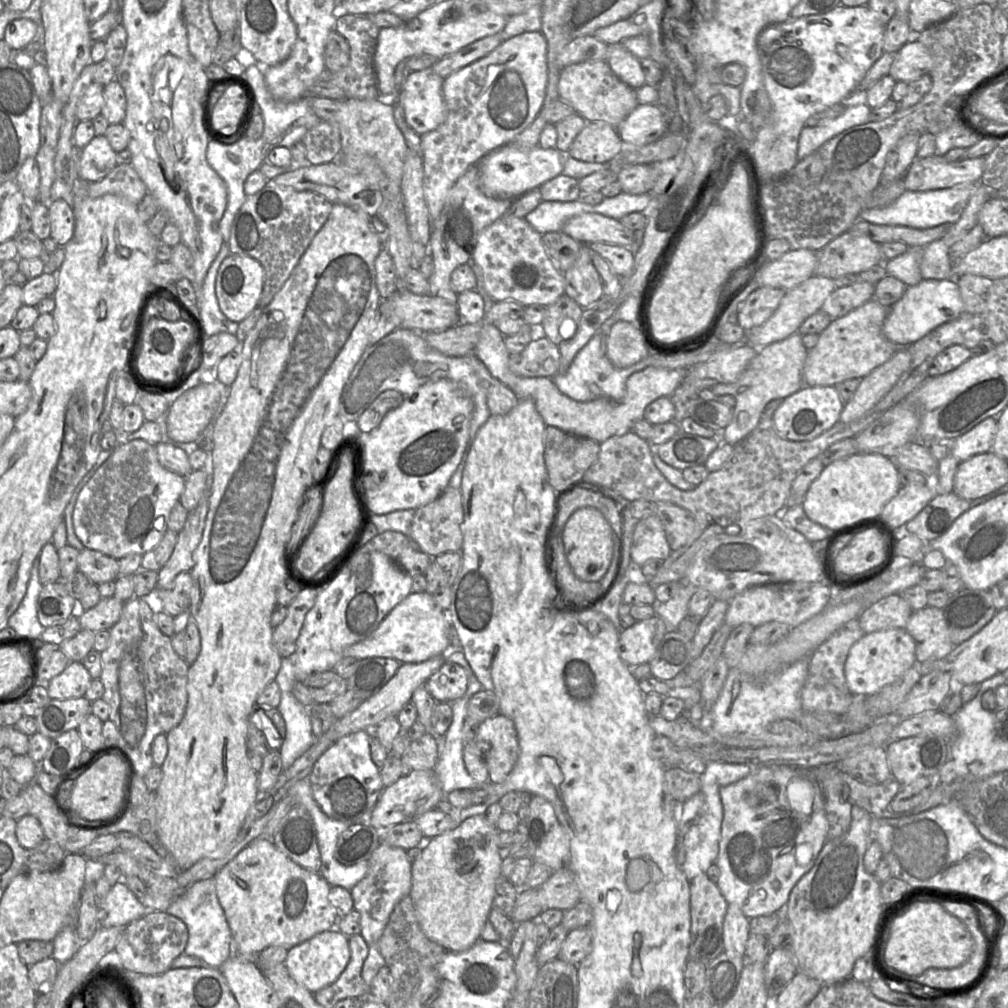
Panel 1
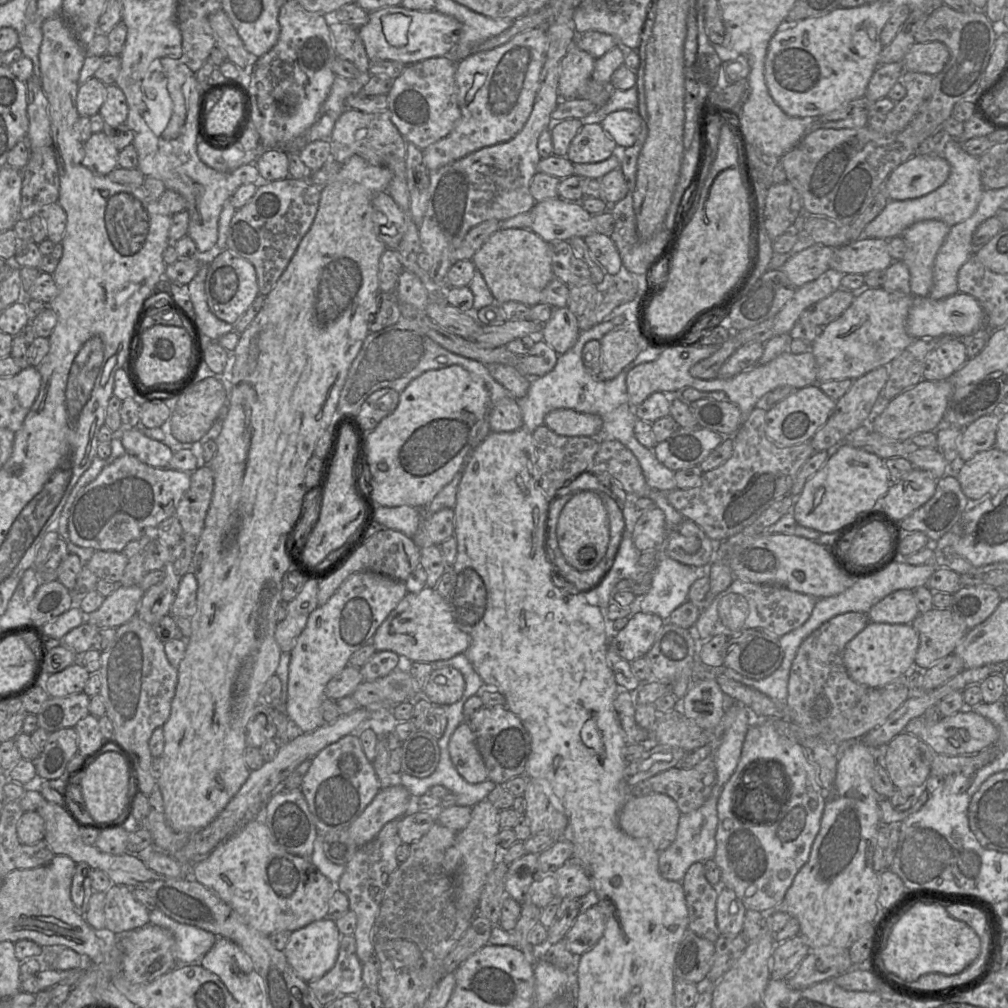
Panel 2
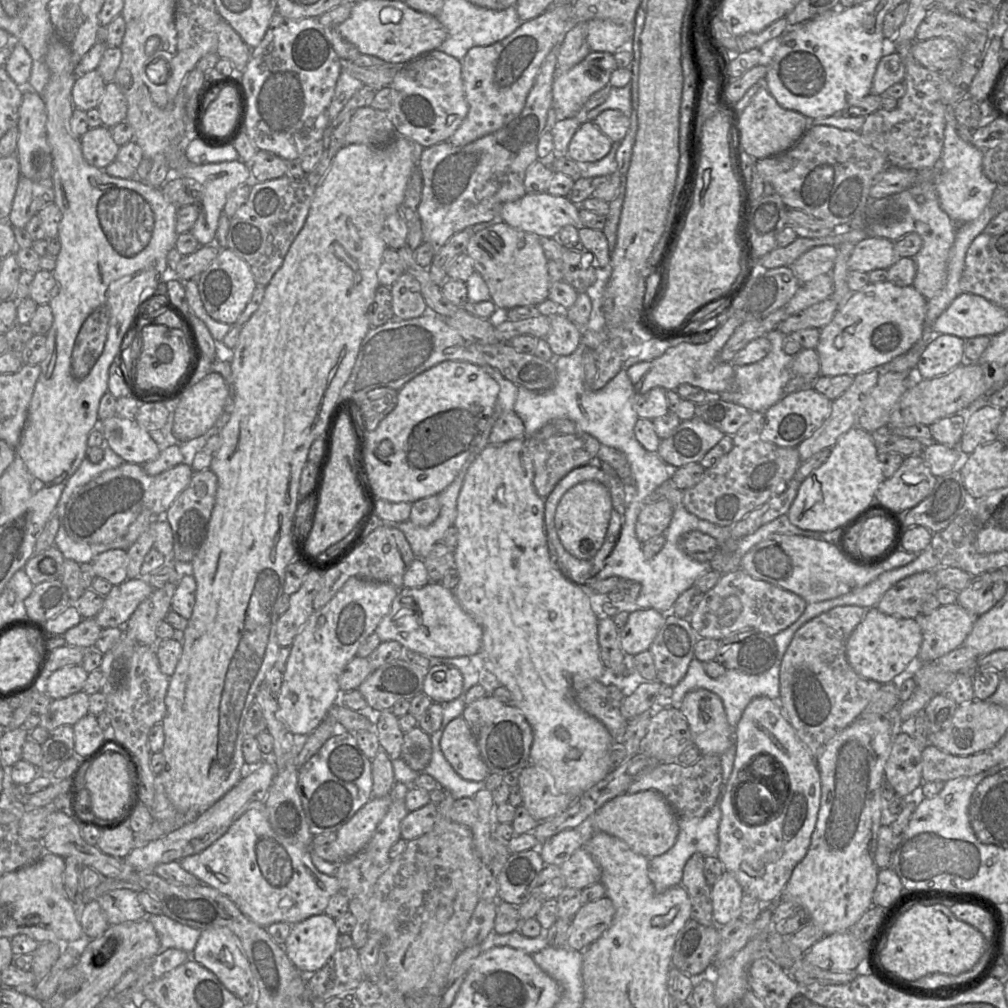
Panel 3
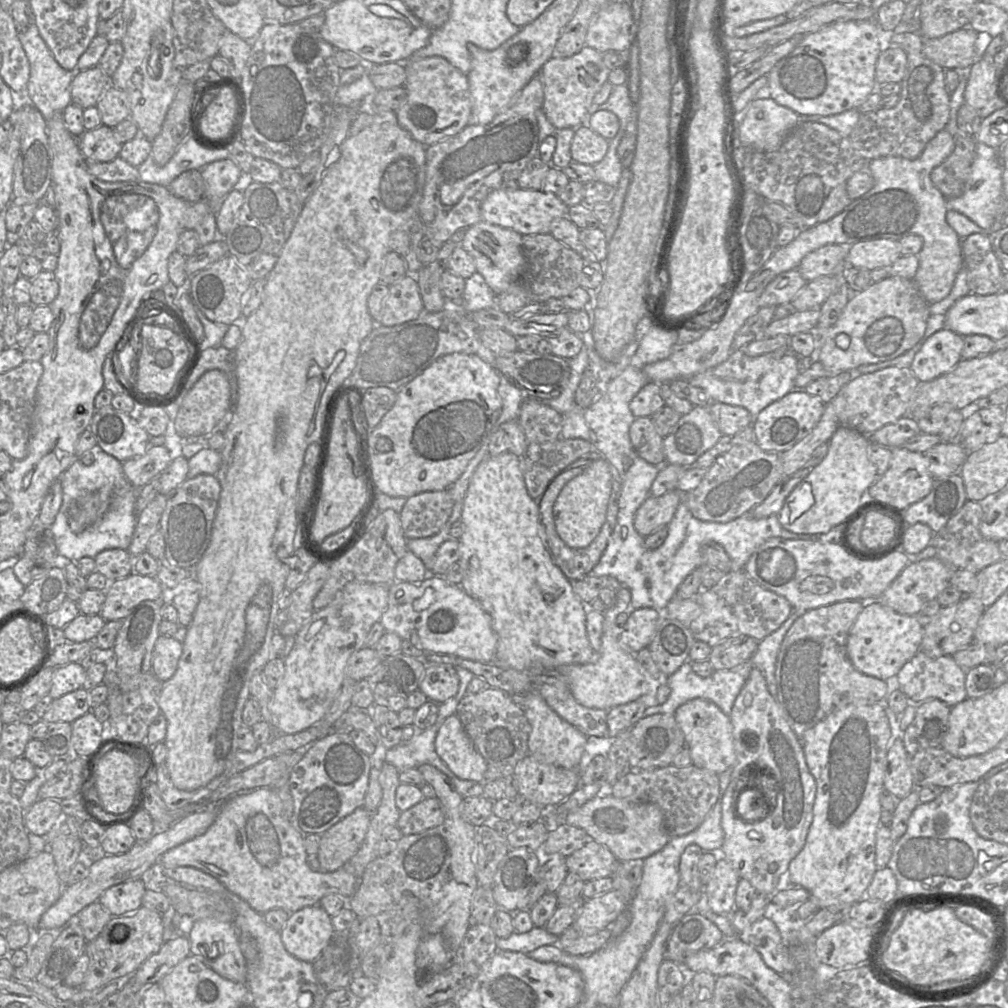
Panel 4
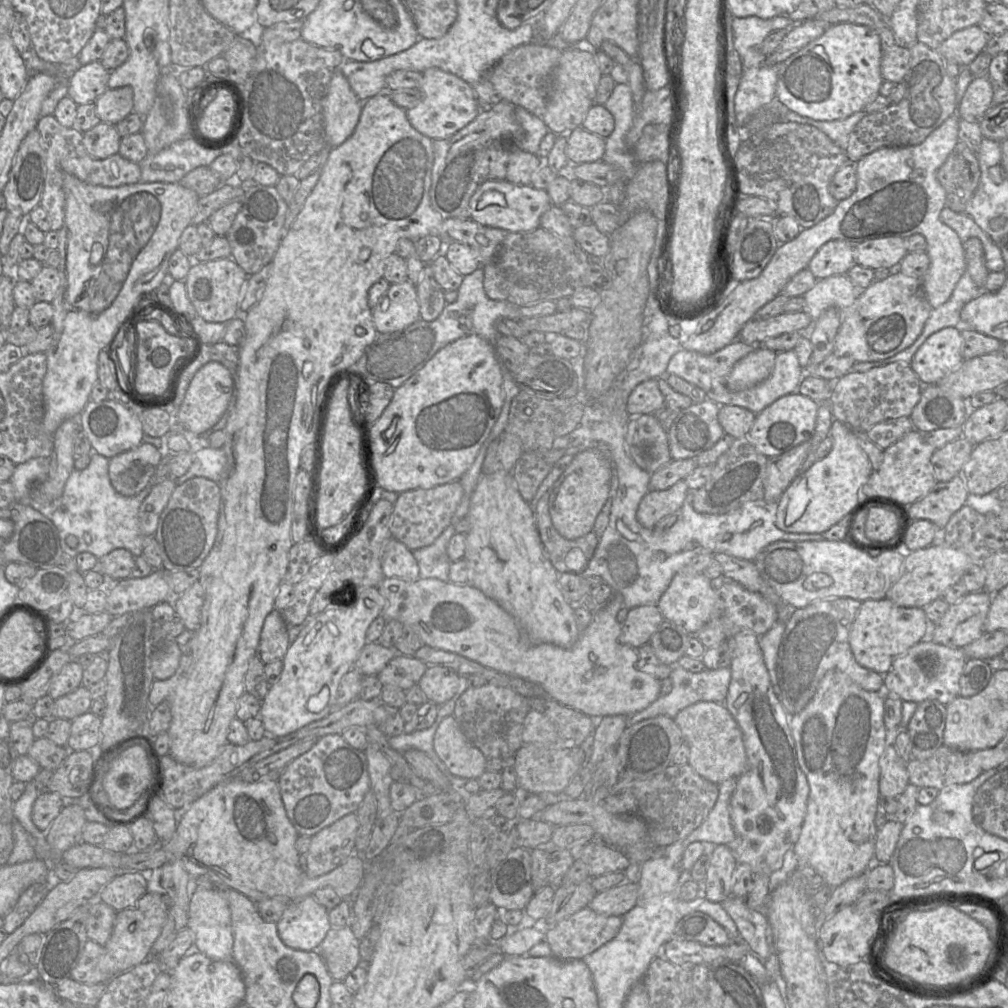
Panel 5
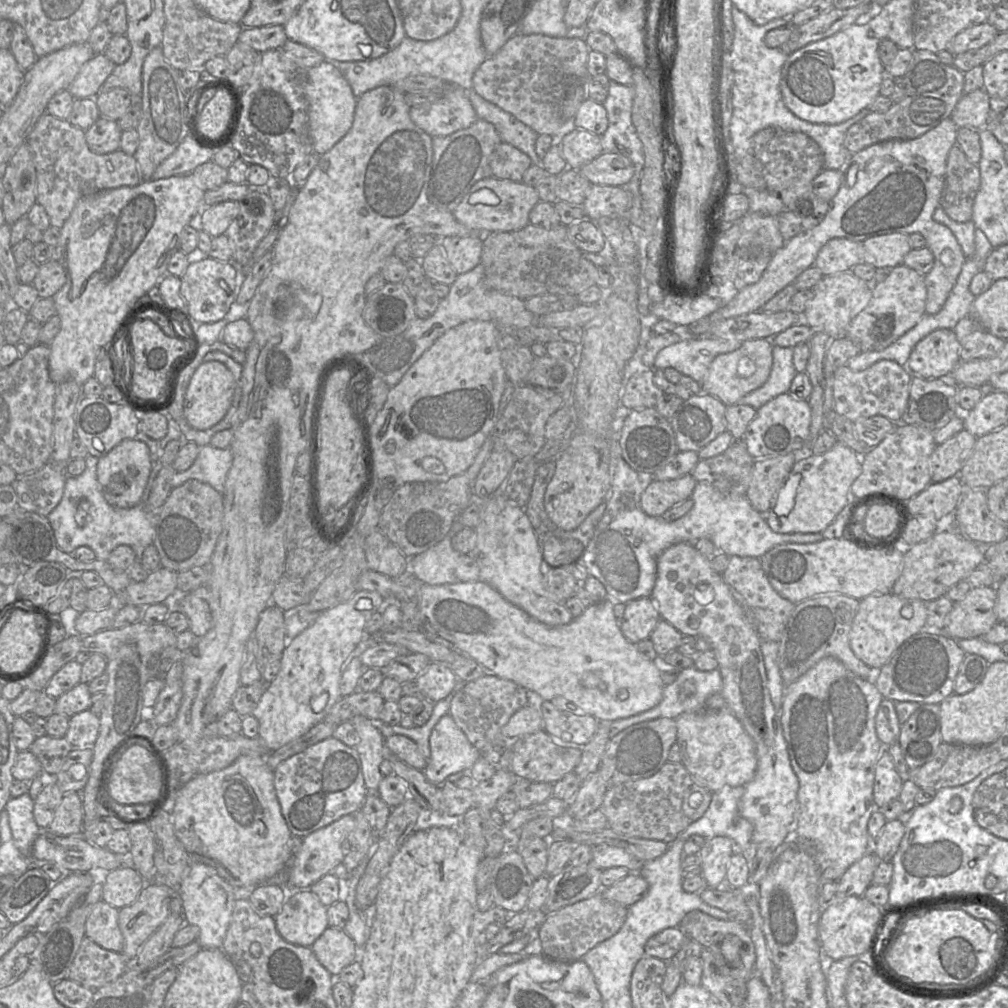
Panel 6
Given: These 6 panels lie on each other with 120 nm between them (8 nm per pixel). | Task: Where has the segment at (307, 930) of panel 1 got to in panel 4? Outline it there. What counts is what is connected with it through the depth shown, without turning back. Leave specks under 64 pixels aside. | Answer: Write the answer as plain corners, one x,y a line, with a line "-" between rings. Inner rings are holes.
258,788
239,793
223,802
215,821
202,835
166,851
158,863
163,867
189,866
202,870
261,914
273,909
292,914
304,907
318,905
329,894
349,900
358,887
359,879
346,867
333,872
312,871
306,862
308,854
303,838
304,834
282,816
282,802
277,793
272,788

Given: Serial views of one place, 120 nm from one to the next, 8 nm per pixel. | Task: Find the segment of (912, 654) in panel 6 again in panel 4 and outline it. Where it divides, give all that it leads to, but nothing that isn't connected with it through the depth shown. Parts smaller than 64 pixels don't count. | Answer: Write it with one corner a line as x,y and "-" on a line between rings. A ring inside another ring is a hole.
919,651
900,669
897,678
899,689
914,704
938,699
953,707
967,699
966,670
957,665
952,656
931,657

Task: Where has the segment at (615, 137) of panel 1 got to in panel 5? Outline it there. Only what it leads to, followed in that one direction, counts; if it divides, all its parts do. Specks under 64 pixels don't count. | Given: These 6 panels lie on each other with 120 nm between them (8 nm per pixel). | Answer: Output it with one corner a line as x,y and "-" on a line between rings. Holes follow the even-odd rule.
577,127
567,135
565,154
570,165
601,161
605,152
605,139

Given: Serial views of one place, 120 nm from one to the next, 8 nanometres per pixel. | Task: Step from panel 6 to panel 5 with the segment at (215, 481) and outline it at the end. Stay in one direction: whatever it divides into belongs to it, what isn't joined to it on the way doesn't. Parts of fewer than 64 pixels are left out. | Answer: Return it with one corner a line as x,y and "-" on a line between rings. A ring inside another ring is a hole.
210,447
192,453
192,464
188,471
175,480
176,485
182,484
193,477
204,477
219,482
226,466
226,455
222,448

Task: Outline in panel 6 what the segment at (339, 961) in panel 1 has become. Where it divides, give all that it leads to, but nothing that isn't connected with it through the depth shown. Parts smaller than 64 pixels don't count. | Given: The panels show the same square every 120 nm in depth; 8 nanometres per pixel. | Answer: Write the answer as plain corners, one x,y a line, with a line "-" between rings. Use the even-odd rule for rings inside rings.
309,890
287,891
281,911
274,917
277,932
294,945
311,947
328,928
327,907

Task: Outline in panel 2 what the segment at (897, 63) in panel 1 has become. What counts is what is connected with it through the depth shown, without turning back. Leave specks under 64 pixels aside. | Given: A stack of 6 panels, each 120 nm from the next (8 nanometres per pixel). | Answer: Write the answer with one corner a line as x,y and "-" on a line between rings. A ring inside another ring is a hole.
939,41
915,42
906,52
902,64
906,71
939,74
950,58
948,47

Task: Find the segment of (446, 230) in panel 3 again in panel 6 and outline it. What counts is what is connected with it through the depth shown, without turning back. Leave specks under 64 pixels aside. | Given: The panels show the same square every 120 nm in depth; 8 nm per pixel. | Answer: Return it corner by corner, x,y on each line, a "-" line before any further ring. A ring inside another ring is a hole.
478,119
467,129
459,130
451,135
433,137
433,162
428,184
429,201
441,210
453,212
476,182
492,176
491,155
501,142
502,139
494,125
483,119

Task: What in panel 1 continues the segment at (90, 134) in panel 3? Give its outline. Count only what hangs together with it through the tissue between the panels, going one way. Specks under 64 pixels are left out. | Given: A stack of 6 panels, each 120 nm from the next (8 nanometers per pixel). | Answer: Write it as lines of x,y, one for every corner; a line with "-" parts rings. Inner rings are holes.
95,136
80,150
78,176
83,182
99,182
117,166
117,153
105,136

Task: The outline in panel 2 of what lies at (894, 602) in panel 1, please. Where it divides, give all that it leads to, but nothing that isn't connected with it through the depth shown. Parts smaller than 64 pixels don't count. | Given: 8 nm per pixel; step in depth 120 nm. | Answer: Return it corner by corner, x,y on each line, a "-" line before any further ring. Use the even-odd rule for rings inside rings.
897,590
876,603
867,613
869,622
911,624
920,614
912,590

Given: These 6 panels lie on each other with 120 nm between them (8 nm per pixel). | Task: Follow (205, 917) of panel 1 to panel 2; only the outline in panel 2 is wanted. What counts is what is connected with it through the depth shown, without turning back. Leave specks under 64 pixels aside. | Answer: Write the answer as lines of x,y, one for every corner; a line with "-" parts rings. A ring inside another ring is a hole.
158,908
150,911
149,923
172,933
174,937
173,956
178,963
198,963
218,938
204,929
176,922

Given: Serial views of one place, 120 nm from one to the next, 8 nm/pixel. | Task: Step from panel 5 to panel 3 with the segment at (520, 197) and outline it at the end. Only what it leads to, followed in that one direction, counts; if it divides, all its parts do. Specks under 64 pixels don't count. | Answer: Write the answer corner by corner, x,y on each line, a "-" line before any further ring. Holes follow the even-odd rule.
548,193
528,194
522,198
503,204
499,210
498,219
507,225
524,232
532,233
540,238
556,238
559,231
572,225
582,228
579,219
580,206
572,203
567,197
553,196

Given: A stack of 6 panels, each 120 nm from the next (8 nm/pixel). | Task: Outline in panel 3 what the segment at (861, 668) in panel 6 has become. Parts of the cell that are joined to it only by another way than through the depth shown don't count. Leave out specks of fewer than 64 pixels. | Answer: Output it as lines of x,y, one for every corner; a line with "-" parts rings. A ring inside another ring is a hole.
838,606
816,616
796,631
782,658
778,703
815,761
831,739
860,717
882,686
858,675
846,658
846,642
866,610
859,606

